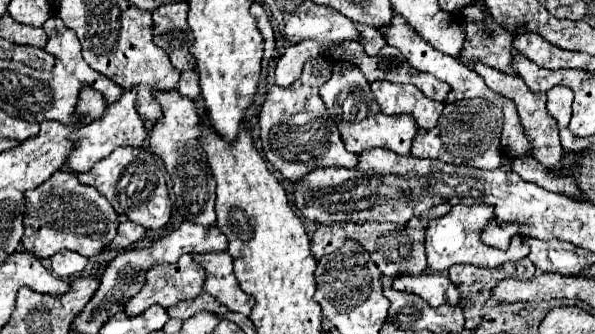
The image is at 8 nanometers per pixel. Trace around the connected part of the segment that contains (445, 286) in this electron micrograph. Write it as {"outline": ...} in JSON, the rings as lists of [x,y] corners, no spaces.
{"outline":[[[426,273],[420,277],[402,275],[394,279],[392,287],[396,291],[406,291],[406,293],[414,293],[422,297],[430,307],[438,307],[442,303],[448,303],[448,305],[460,303],[456,285],[444,273]]]}

